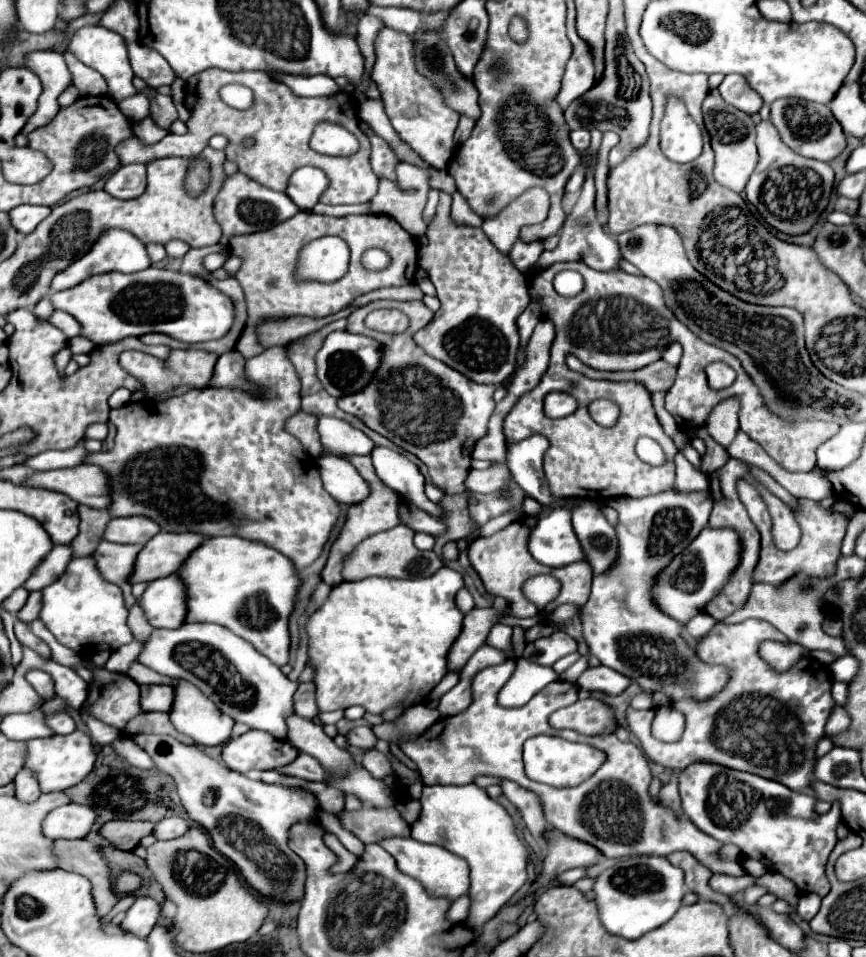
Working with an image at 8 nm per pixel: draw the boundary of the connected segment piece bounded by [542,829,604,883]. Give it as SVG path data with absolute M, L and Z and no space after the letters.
M550 829L542 837L548 855L544 859L544 881L548 883L554 875L564 873L574 867L596 865L604 855L586 841L568 837L556 829Z

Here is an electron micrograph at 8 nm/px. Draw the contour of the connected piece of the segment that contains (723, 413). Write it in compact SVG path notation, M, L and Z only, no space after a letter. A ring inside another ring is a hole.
M726 399L718 403L710 413L705 427L718 444L727 448L738 431L738 399Z

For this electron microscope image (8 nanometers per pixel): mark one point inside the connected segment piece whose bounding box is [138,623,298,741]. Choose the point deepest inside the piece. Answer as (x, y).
(245, 685)

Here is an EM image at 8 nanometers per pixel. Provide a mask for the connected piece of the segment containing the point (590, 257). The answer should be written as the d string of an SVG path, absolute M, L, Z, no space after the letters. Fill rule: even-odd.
M592 171L588 173L586 177L586 183L584 183L584 189L580 193L580 199L576 201L572 213L568 215L562 231L560 231L560 243L556 249L552 251L544 251L536 263L538 269L544 269L552 263L558 263L558 261L582 261L586 263L588 267L596 269L596 271L608 271L608 269L616 269L618 267L618 261L620 261L620 249L618 249L618 243L614 237L610 237L604 227L598 223L596 219L596 211L594 211L594 179L592 179Z

